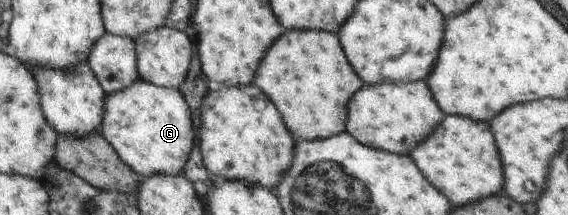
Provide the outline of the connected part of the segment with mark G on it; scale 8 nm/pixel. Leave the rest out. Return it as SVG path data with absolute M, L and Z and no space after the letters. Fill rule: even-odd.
M142 79L107 96L100 133L124 164L143 178L150 175L179 176L194 144L198 144L197 127L182 93Z

